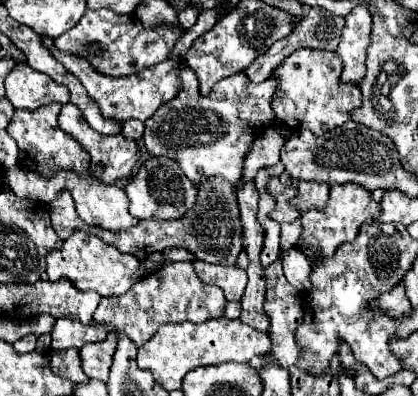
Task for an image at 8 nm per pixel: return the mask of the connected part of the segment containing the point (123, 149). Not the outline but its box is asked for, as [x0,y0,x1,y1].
[58,103,142,183]

